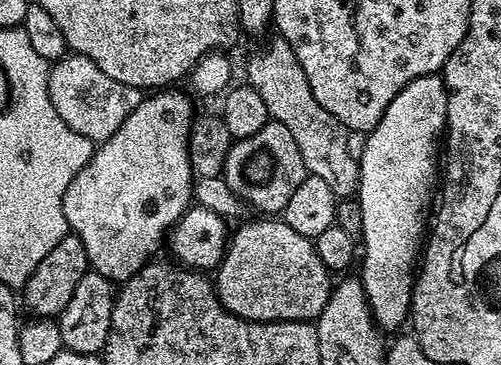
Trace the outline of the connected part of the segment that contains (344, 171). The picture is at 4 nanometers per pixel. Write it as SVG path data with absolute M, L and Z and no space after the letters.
M280 37L257 51L249 59L248 86L253 87L267 104L270 120L279 125L287 125L291 129L291 137L295 137L295 145L299 145L299 153L303 153L303 165L306 172L320 177L339 197L353 197L359 191L359 163L349 152L350 132L334 115L327 113L319 101L311 93L311 85L307 85L307 73L303 73L303 65L295 57L291 45Z

